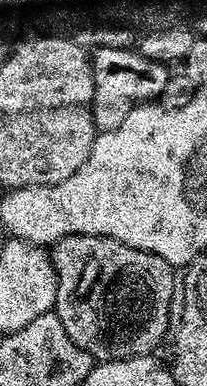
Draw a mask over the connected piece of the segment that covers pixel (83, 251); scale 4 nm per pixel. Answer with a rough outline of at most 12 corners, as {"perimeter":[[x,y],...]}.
{"perimeter":[[93,235],[50,254],[53,311],[96,362],[173,325],[161,255]]}

